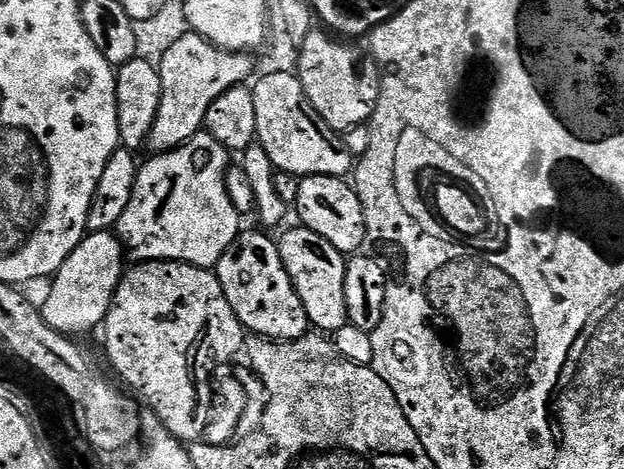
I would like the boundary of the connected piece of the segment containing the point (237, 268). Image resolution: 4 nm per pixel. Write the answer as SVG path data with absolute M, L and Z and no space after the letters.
M243 230L236 241L232 241L224 257L220 257L216 274L224 289L224 297L228 297L228 305L232 305L247 332L275 341L298 339L311 330L308 313L281 259L279 244L270 240L265 230L257 230Z

